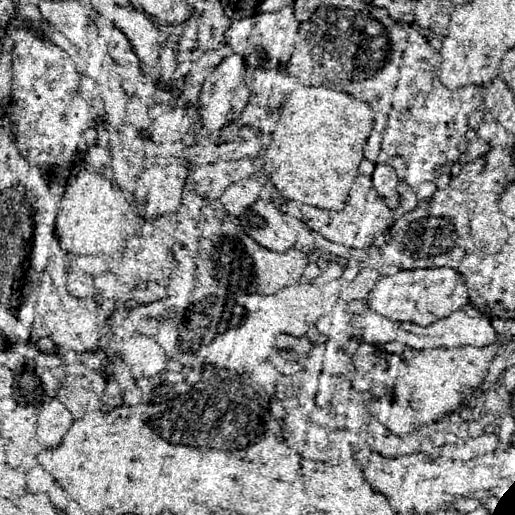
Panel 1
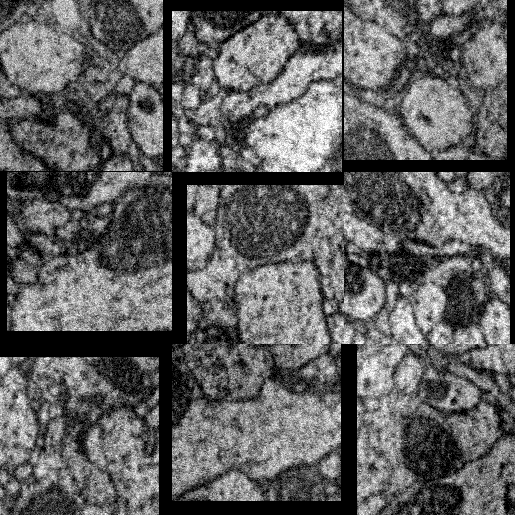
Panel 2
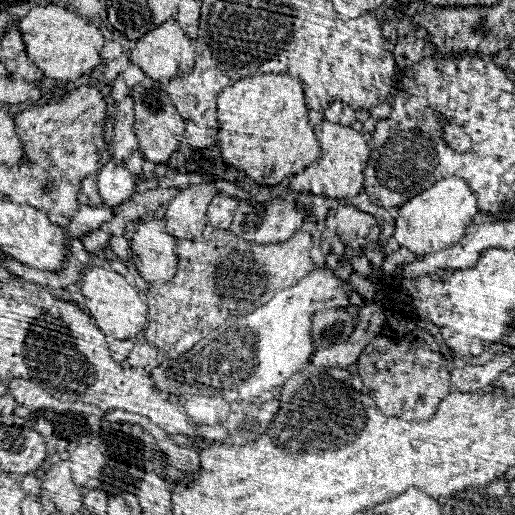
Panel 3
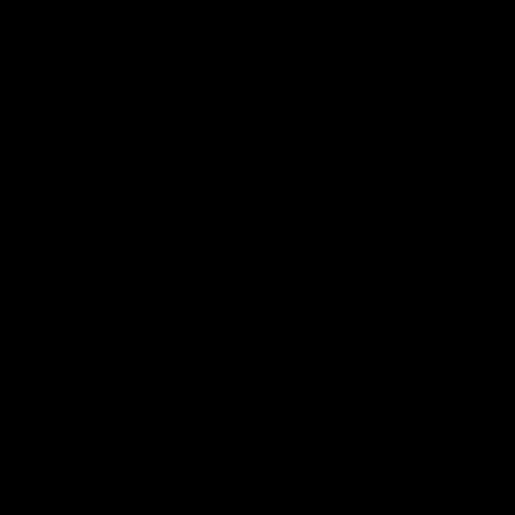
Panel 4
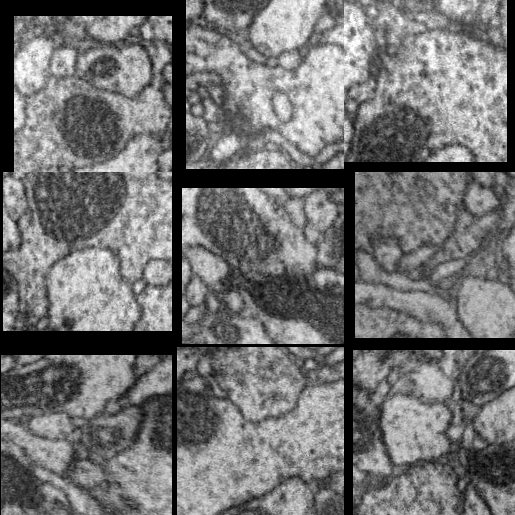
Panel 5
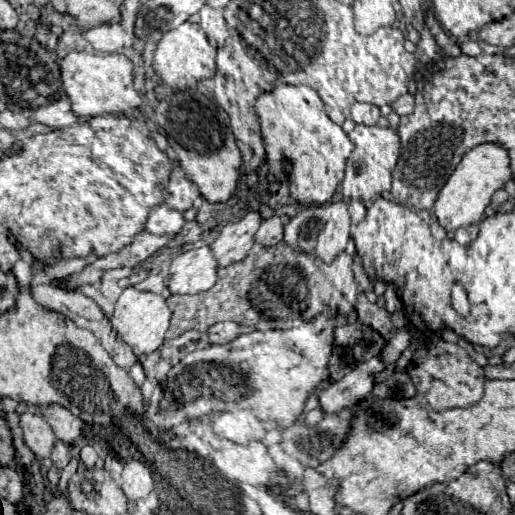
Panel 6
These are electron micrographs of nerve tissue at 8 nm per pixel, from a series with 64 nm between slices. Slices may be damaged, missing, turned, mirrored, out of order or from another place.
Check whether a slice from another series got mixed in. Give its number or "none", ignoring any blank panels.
none

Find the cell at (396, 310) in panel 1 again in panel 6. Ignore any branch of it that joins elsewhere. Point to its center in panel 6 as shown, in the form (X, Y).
(466, 194)

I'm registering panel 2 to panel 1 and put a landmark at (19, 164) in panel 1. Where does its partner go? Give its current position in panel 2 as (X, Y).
(349, 106)

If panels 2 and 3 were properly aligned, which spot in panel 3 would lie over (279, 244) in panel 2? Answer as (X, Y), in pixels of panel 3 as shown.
(262, 54)

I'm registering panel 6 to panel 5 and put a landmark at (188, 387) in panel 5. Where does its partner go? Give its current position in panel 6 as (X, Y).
(382, 390)

